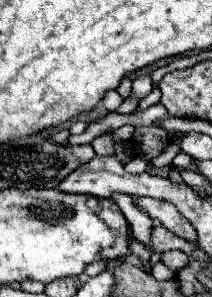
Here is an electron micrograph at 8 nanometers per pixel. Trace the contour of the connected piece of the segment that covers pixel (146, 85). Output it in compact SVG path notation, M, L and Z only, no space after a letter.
M138 77L132 81L132 93L130 97L134 99L144 99L152 91L152 79L150 77Z

